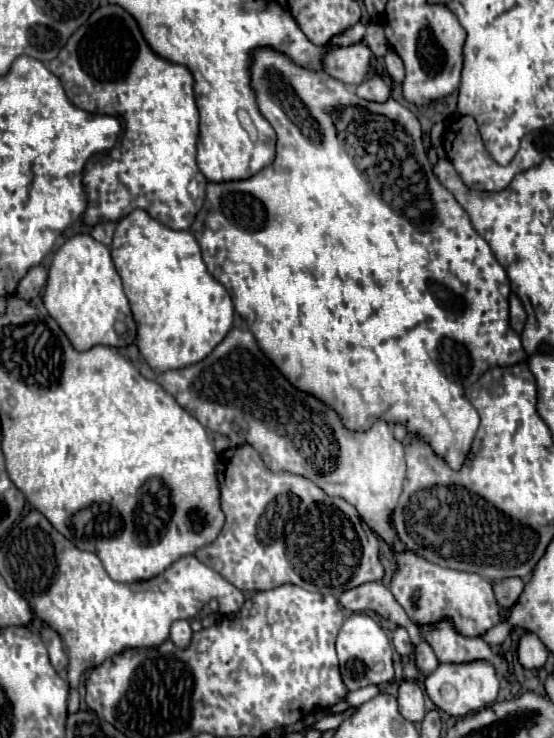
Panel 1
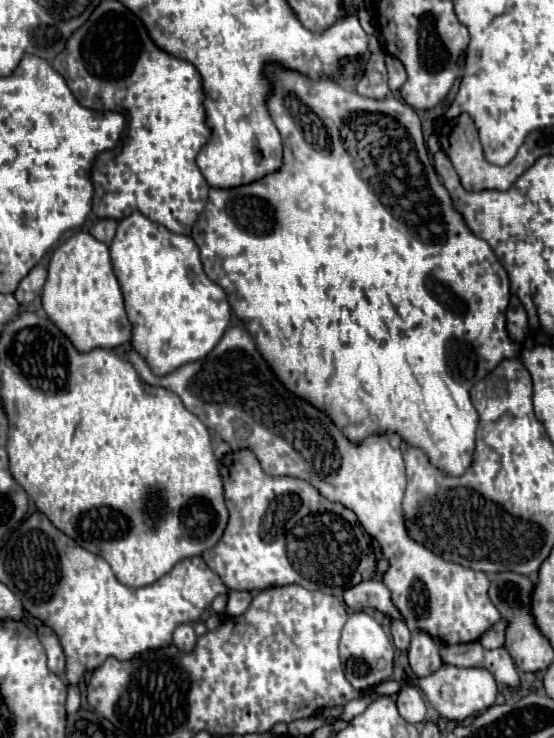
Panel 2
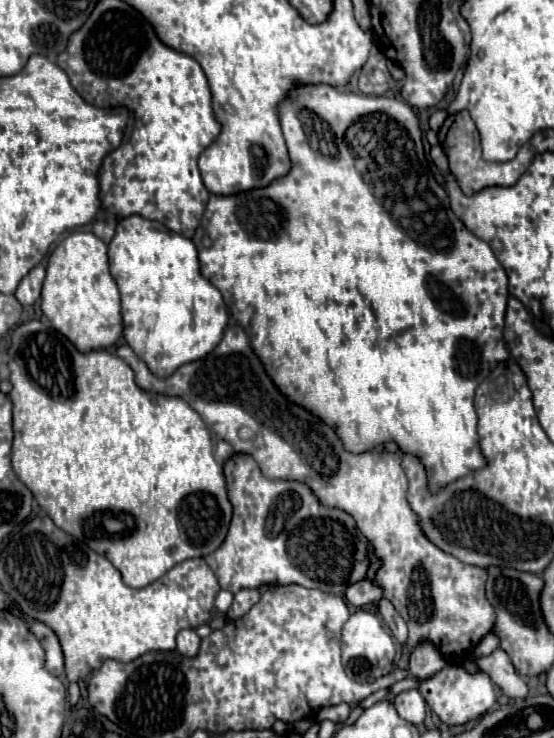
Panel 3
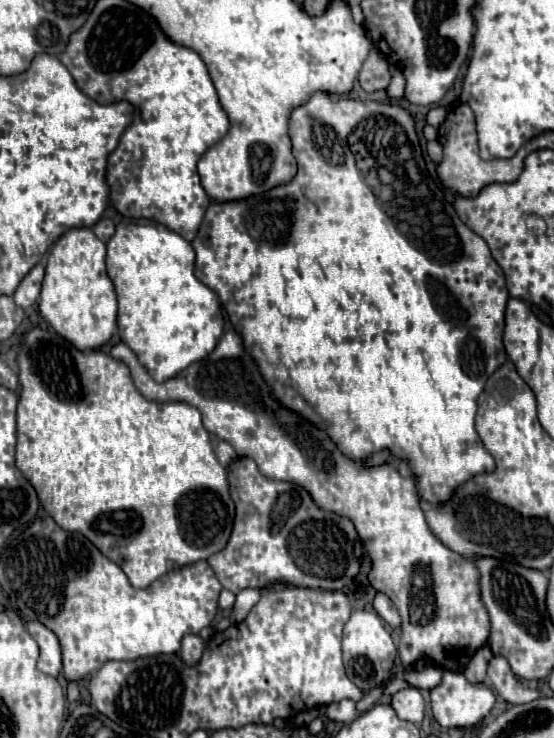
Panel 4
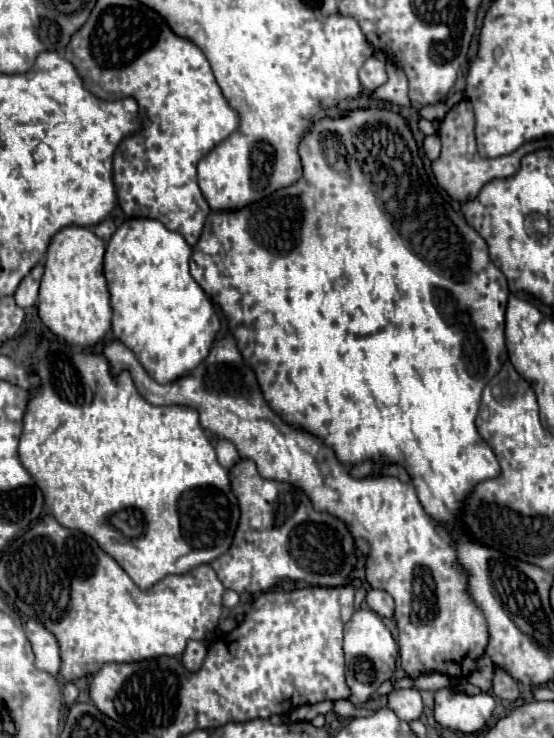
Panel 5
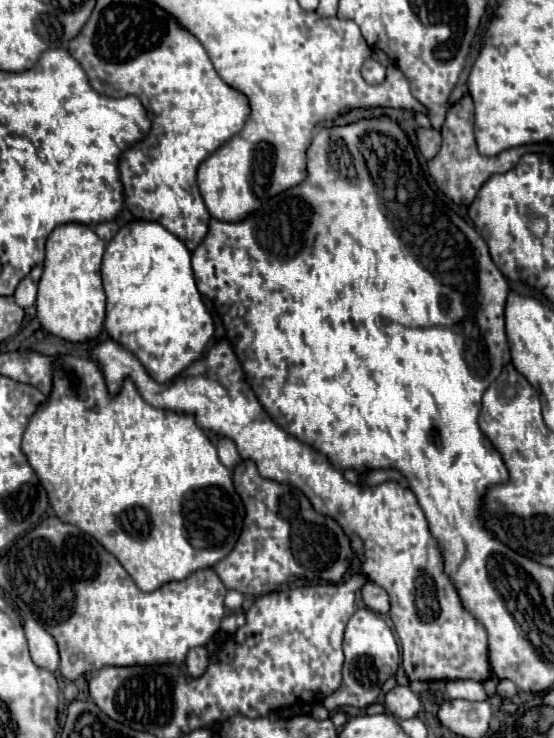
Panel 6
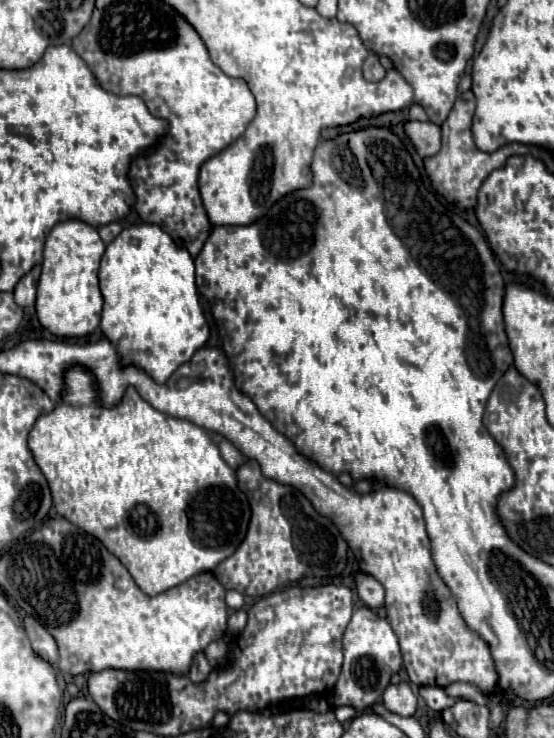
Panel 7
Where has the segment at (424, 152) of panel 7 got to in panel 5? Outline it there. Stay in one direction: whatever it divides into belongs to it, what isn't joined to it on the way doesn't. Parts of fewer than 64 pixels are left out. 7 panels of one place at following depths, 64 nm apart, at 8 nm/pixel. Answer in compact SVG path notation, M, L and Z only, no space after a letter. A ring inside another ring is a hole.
M426 136L424 150L426 150L426 156L430 160L436 160L440 156L440 138L438 136Z

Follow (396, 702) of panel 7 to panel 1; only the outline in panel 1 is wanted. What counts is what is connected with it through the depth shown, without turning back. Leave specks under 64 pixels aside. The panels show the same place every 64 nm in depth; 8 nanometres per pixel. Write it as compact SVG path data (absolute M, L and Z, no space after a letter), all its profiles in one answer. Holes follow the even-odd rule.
M402 682L398 688L398 710L410 722L420 722L426 714L424 692L416 682Z

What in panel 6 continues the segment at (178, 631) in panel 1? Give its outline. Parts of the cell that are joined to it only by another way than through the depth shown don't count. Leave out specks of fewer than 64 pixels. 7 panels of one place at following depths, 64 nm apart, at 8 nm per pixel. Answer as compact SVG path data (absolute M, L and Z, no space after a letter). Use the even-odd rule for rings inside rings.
M196 646L196 648L190 648L188 656L186 656L186 672L192 676L192 678L198 678L204 670L206 670L206 664L208 664L208 648L206 646Z

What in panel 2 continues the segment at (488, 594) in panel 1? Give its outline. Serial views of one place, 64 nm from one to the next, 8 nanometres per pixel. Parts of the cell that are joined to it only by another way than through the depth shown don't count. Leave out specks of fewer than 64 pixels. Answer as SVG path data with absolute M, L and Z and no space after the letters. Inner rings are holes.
M228 328L222 340L206 358L184 364L178 370L170 372L168 376L160 376L160 378L154 376L148 364L136 352L128 352L128 360L132 362L138 376L146 384L154 384L154 386L160 384L162 388L180 396L184 406L192 414L196 414L210 430L218 432L220 438L228 442L232 450L250 448L260 460L266 474L302 478L310 482L314 488L318 488L318 492L326 496L328 500L342 502L346 508L354 510L364 530L380 542L382 552L390 562L390 568L382 580L388 586L394 604L404 614L408 628L418 628L418 630L428 632L430 636L444 638L450 644L456 644L456 642L478 640L490 626L494 626L494 622L500 620L500 612L496 610L496 606L492 604L488 596L490 578L484 572L474 572L460 564L446 562L440 556L432 554L422 544L408 538L406 528L404 528L404 516L402 516L402 496L406 488L406 474L404 474L404 460L402 460L400 448L392 448L386 434L370 434L362 442L350 442L344 436L344 432L336 424L332 424L326 412L322 412L314 404L302 400L300 396L284 388L284 384L276 378L272 368L260 356L252 336L244 328Z

